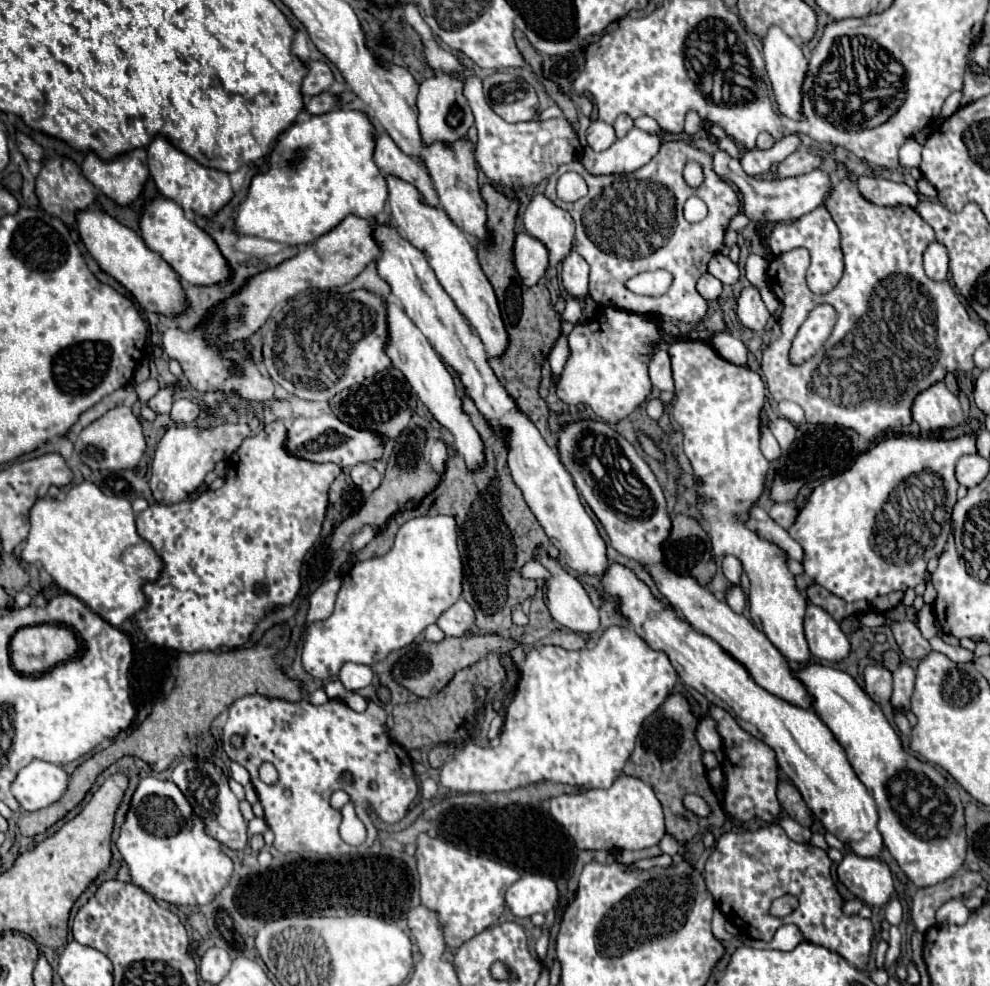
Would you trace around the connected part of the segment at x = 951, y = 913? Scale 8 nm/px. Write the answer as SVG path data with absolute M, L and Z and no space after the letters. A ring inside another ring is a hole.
M951 900L951 902L945 902L937 910L935 920L937 920L937 924L955 924L955 926L961 926L961 924L967 922L969 916L971 916L971 910L961 900Z

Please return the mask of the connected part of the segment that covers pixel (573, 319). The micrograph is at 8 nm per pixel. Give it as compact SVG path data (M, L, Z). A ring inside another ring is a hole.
M567 300L567 308L563 310L561 320L563 320L563 322L577 324L577 322L581 320L581 304L579 304L579 302L575 302L575 300Z

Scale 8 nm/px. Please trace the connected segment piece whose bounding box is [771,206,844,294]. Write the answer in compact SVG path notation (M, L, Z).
M819 206L817 210L797 218L797 220L773 224L773 228L771 228L771 252L775 256L779 256L787 250L793 250L797 246L803 246L809 250L810 265L806 275L809 290L815 294L831 292L843 276L844 263L843 252L841 252L841 234L839 234L839 228L833 222L831 214L827 212L825 206Z

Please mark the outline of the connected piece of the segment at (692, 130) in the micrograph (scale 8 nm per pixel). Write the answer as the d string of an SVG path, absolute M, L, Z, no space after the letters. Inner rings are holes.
M695 112L687 114L687 120L685 120L685 134L687 134L687 136L695 136L701 128L703 128L703 120L701 120Z

